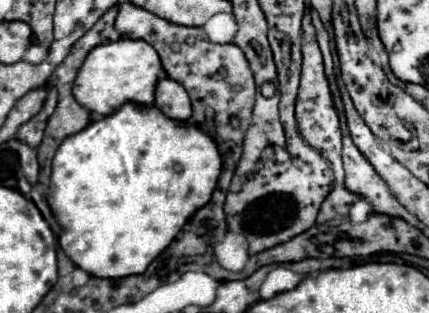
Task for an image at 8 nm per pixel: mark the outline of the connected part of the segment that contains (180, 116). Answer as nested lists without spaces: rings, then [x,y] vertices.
[[[164,78],[158,82],[154,104],[172,120],[190,120],[190,116],[192,116],[190,98],[188,98],[184,86],[170,78]]]

